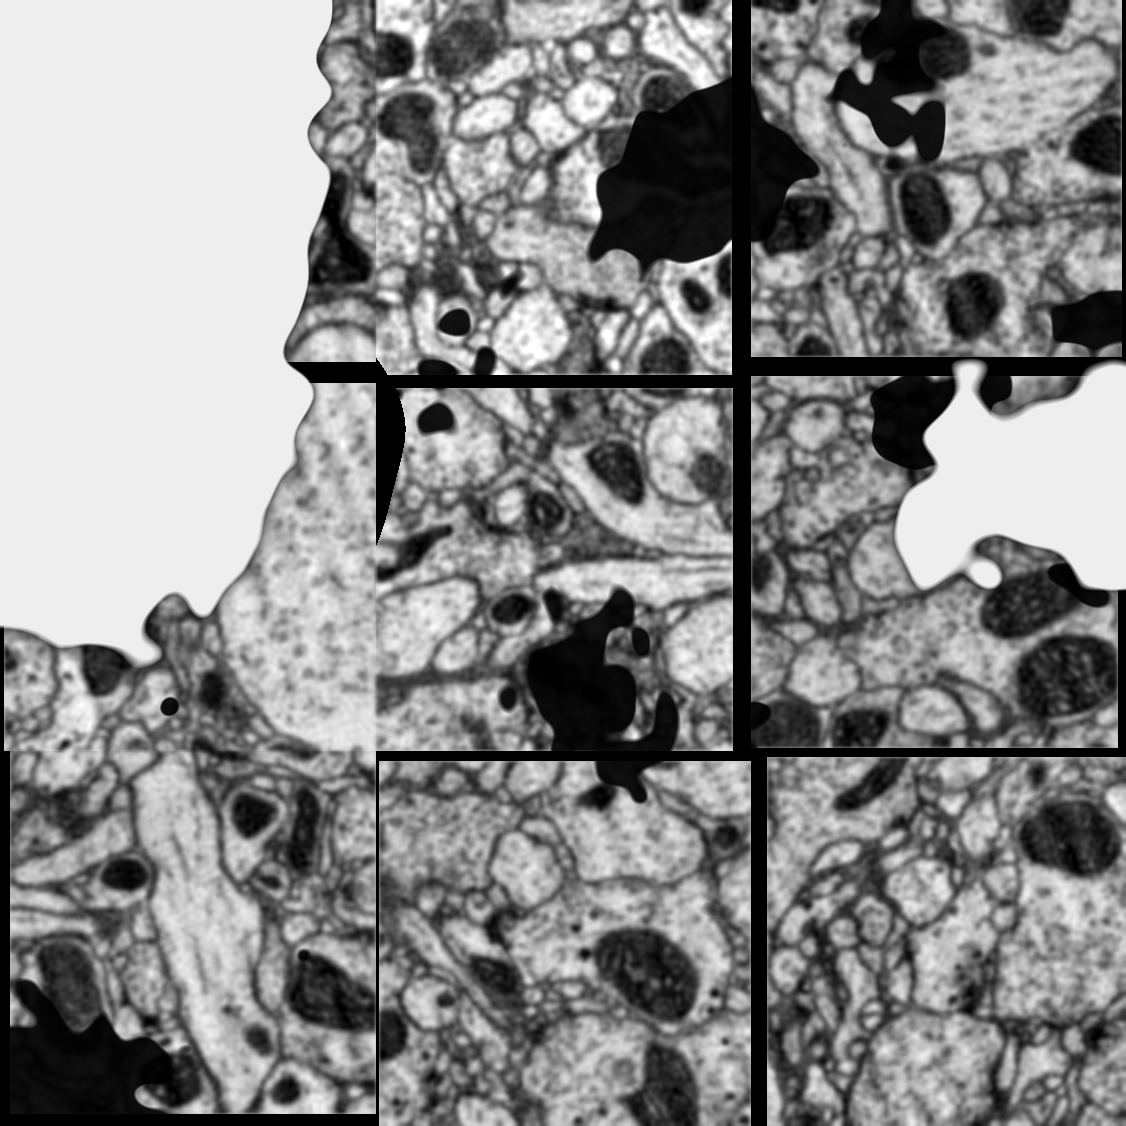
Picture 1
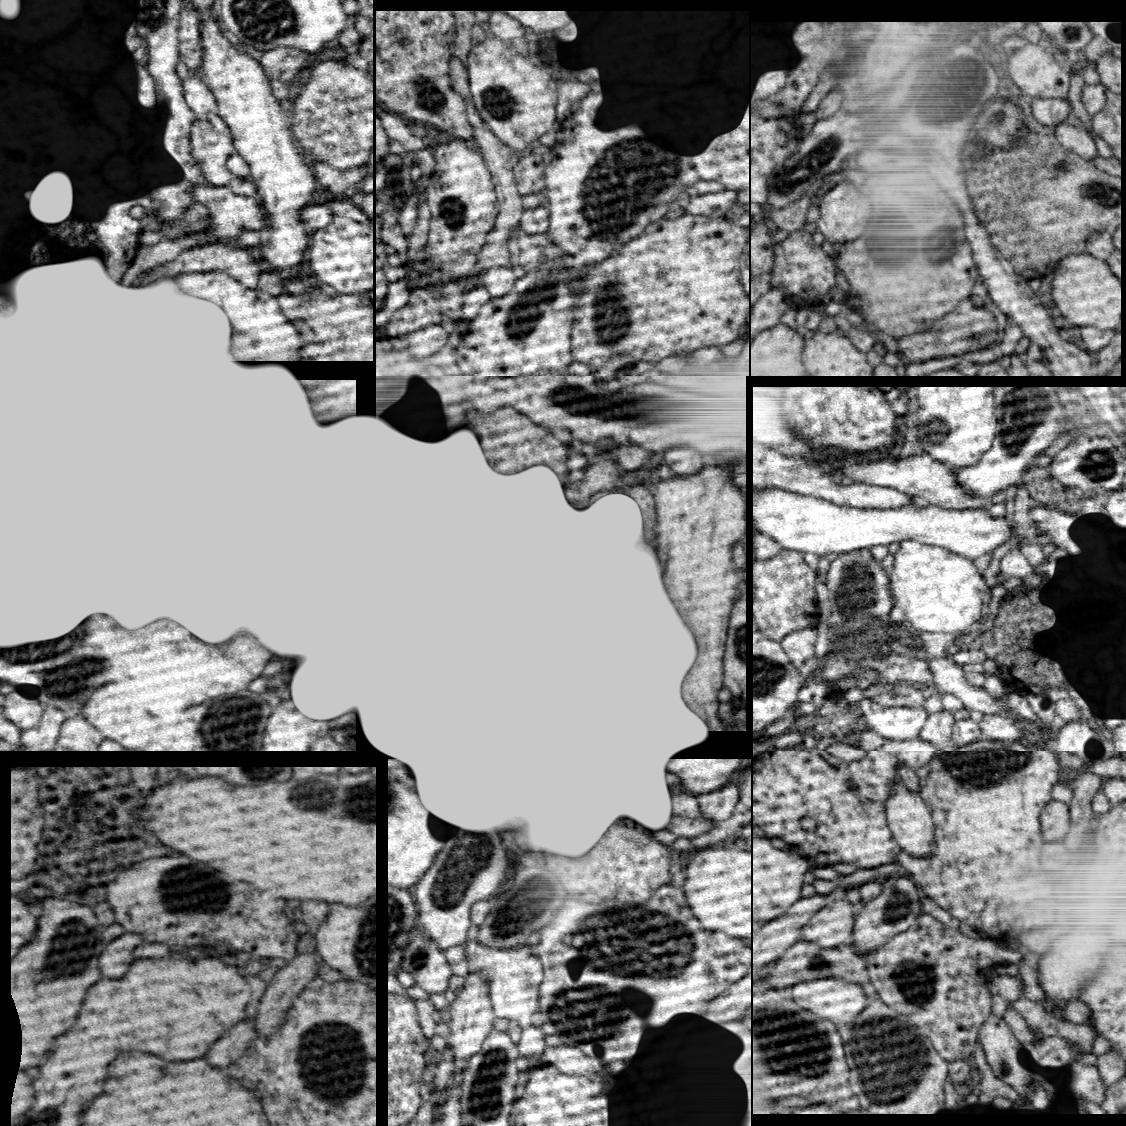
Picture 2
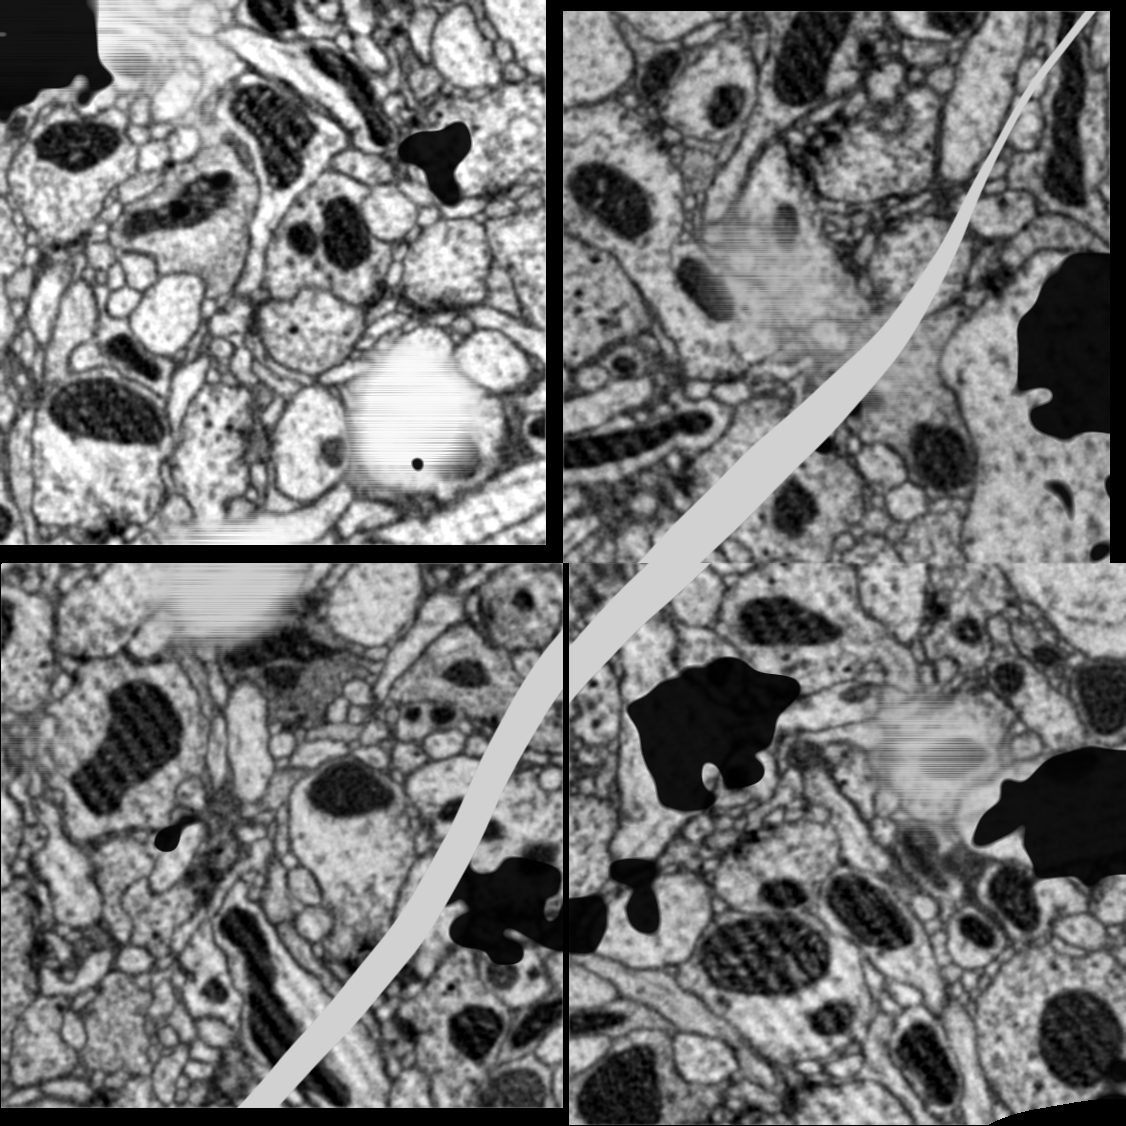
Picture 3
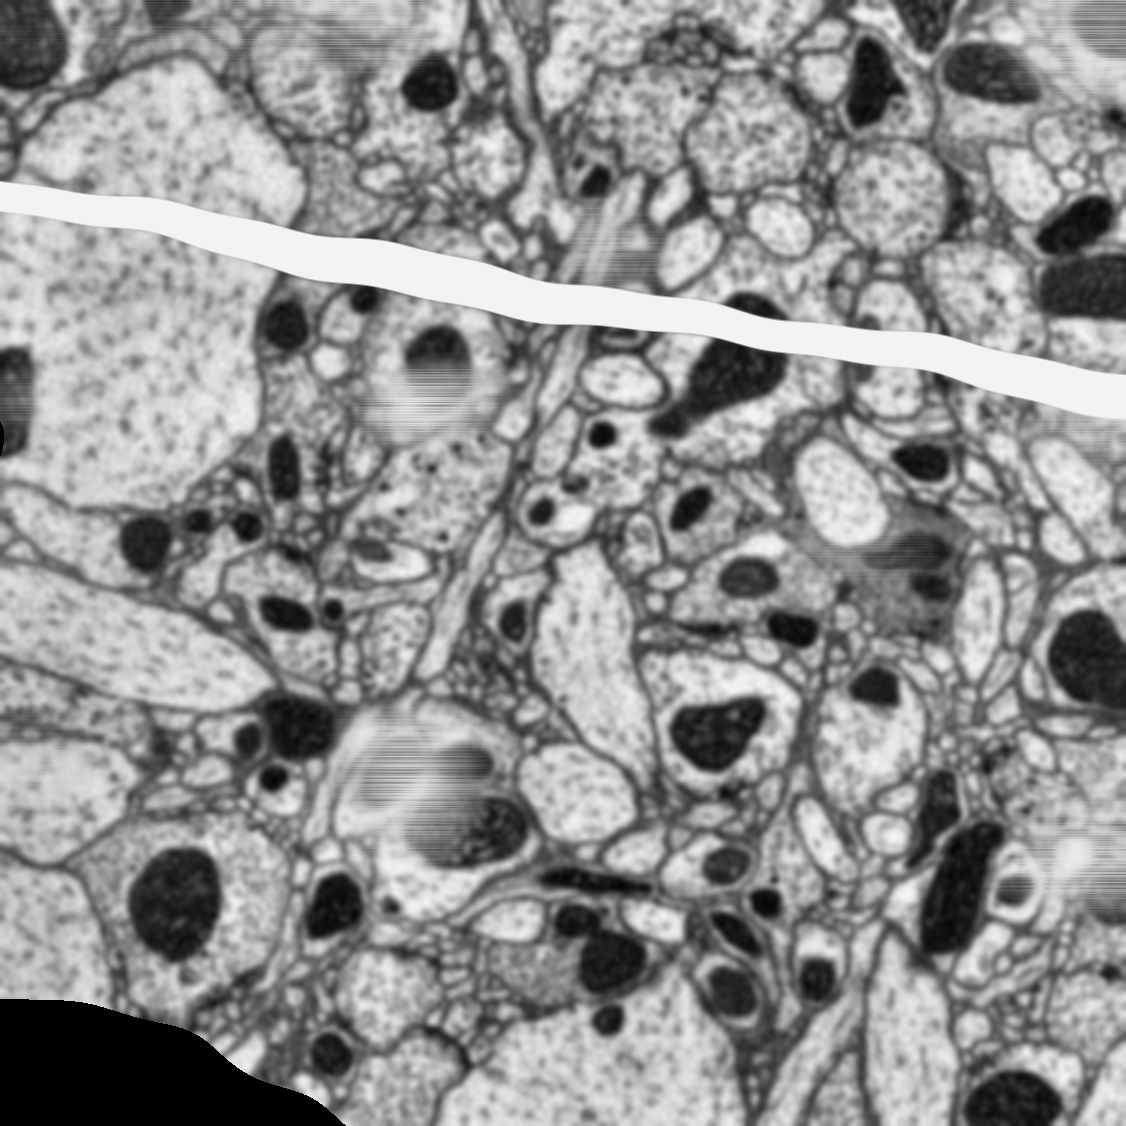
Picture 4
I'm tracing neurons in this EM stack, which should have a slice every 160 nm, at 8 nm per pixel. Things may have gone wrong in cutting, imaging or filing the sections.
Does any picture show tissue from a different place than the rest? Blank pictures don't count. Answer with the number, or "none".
none

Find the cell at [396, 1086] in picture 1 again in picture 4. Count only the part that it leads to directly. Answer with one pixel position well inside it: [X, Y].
[886, 99]

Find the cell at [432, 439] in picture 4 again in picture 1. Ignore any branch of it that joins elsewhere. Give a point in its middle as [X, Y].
[357, 1007]

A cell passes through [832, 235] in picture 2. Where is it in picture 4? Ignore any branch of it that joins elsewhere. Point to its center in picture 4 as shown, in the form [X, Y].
[824, 76]

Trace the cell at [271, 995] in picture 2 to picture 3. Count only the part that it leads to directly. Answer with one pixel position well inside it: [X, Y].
[1081, 930]

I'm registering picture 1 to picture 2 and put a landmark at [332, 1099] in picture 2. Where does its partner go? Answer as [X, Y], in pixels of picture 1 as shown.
[984, 344]

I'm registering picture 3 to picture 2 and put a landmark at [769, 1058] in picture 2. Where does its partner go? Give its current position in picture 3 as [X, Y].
[619, 1115]

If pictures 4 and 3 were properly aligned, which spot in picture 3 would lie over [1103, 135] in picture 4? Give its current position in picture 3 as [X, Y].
[111, 247]

